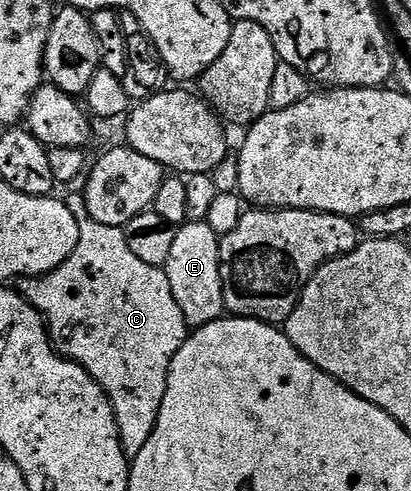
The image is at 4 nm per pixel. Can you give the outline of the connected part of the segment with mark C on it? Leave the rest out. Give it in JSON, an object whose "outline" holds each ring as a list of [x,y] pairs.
{"outline":[[[85,218],[81,220],[79,242],[67,262],[42,276],[24,277],[20,284],[22,298],[45,319],[49,339],[58,353],[87,370],[87,374],[91,374],[91,378],[95,378],[97,385],[109,395],[117,415],[125,455],[130,458],[137,456],[155,430],[173,356],[179,354],[191,335],[183,310],[179,310],[179,302],[175,302],[175,294],[171,294],[171,282],[167,282],[165,269],[147,266],[147,262],[134,254],[131,246],[127,246],[124,228],[103,226],[103,222]]]}

